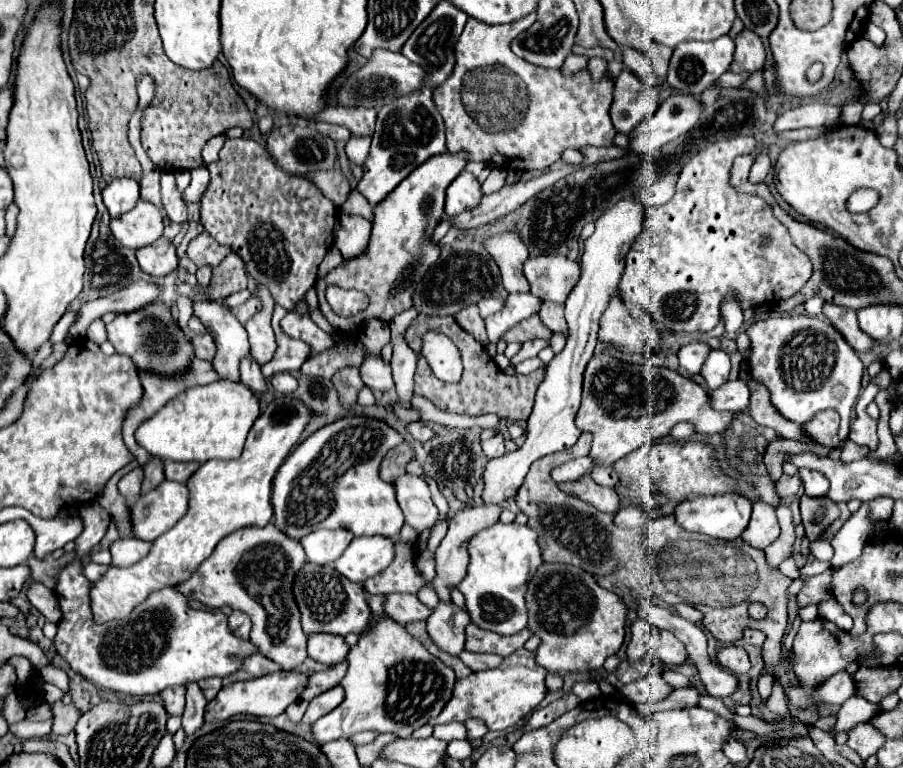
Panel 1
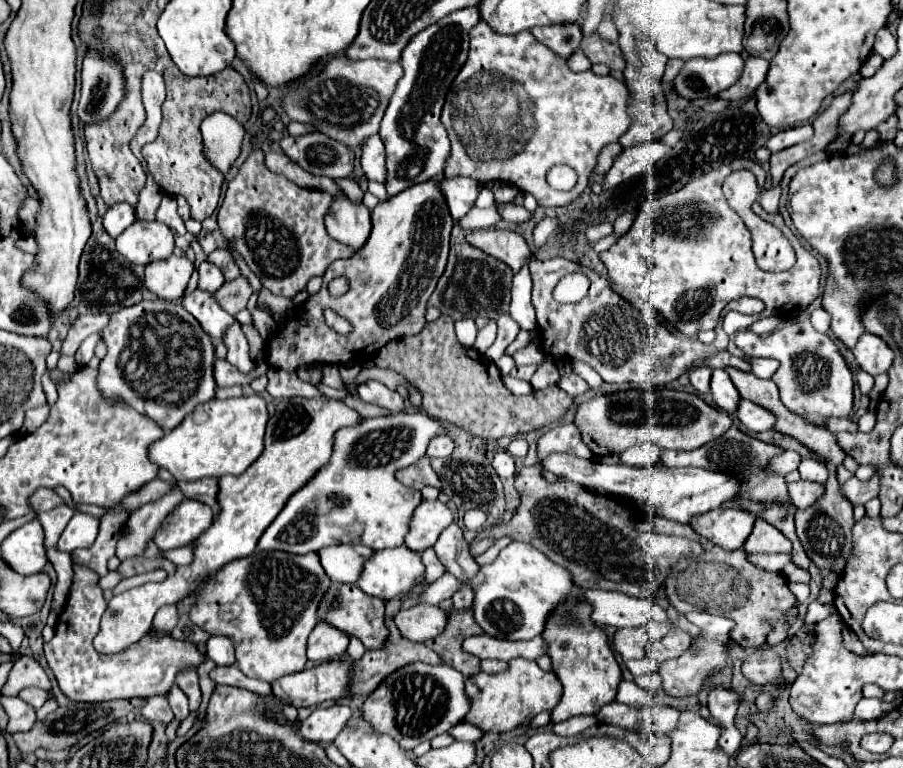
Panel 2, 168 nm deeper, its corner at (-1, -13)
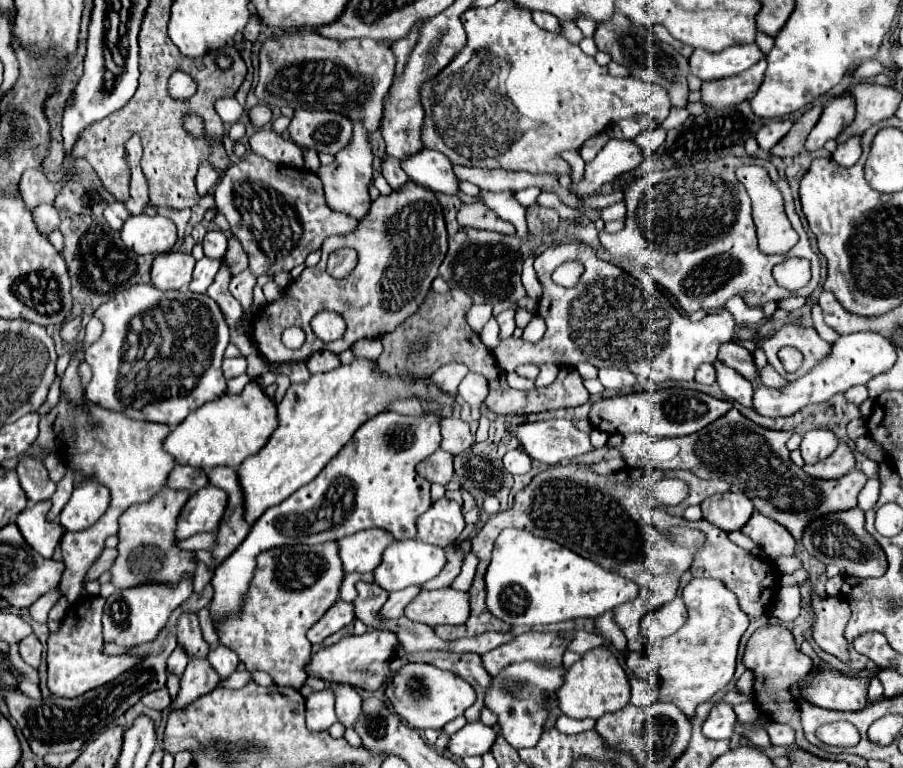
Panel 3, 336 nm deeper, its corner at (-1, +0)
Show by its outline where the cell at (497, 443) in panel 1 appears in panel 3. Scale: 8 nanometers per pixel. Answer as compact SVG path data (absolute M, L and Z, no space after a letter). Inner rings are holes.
M513 449L513 451L505 453L503 465L511 475L521 475L521 473L527 473L531 469L531 459L529 459L527 453L523 453L519 449Z

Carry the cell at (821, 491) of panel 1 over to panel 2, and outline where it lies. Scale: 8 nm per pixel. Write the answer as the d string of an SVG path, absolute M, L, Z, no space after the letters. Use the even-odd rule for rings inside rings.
M817 456L801 458L799 472L801 472L801 478L803 478L803 480L809 480L809 482L821 482L821 484L827 482L827 476L829 476L829 470L827 470L825 462L821 462Z

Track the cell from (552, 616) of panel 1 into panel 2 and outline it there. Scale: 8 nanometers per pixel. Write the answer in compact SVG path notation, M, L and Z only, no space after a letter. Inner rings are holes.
M579 602L561 604L547 620L545 642L549 644L549 656L557 678L563 684L563 698L551 712L551 722L565 722L573 716L597 716L605 704L611 704L617 696L621 682L621 668L609 648L607 636L589 618L589 606Z

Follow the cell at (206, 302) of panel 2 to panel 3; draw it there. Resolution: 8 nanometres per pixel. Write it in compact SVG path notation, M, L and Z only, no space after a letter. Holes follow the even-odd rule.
M203 257L201 261L197 261L195 271L193 271L193 279L189 283L189 291L207 293L209 285L215 281L219 267L221 267L221 261L213 261L209 257Z

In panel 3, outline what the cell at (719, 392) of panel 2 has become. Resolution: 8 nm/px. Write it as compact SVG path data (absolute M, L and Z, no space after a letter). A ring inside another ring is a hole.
M715 361L713 365L717 369L717 385L725 393L725 397L731 401L737 401L741 405L751 407L751 397L753 397L751 383L745 381L745 377L741 377L737 371L723 365L721 361Z

